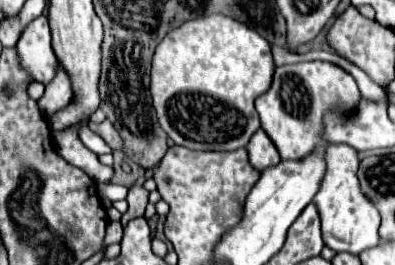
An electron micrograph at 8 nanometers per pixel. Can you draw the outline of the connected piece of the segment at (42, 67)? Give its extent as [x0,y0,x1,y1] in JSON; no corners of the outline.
[17,19,57,85]

